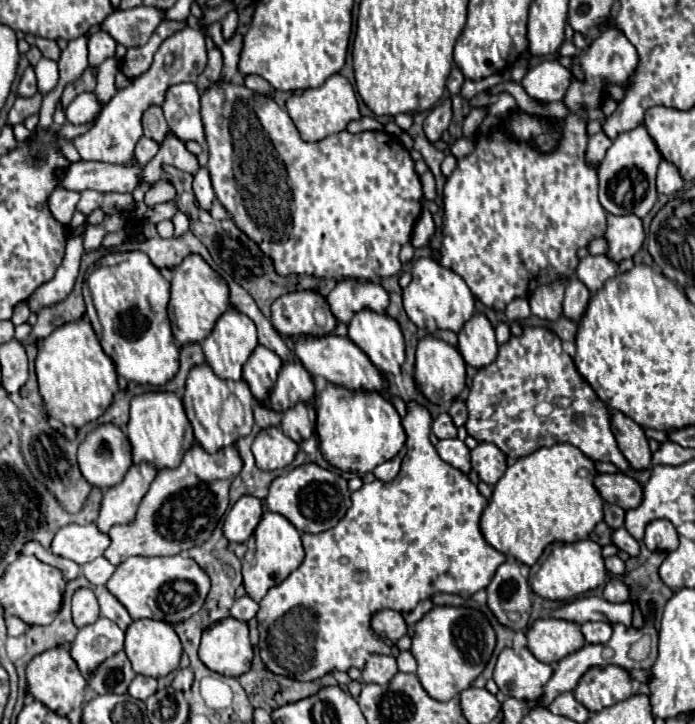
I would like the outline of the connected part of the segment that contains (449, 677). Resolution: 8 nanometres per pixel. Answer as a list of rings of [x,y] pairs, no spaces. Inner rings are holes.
[[[433,606],[417,624],[411,652],[417,660],[417,676],[435,700],[451,700],[483,672],[495,648],[495,630],[481,610],[467,606]]]

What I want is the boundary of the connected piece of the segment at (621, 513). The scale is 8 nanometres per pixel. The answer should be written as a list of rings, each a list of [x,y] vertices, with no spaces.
[[[605,504],[605,522],[611,528],[621,528],[625,520],[625,510],[619,508],[617,504]]]

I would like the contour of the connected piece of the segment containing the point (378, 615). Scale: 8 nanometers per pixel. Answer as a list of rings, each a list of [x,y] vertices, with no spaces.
[[[395,610],[375,612],[371,618],[371,628],[375,634],[379,634],[381,638],[387,638],[391,642],[397,642],[407,632],[407,624],[405,624],[403,616]]]

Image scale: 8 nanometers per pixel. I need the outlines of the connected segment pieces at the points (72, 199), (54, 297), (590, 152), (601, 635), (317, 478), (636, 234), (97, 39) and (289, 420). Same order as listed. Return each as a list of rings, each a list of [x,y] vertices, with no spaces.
[[[57,186],[55,192],[49,196],[49,208],[51,214],[65,226],[69,226],[73,214],[75,214],[75,206],[79,202],[79,192],[73,190],[65,190],[63,186]]]
[[[77,234],[67,240],[67,252],[65,252],[63,264],[55,272],[55,278],[39,286],[27,300],[29,310],[33,314],[41,312],[43,308],[53,308],[55,304],[63,302],[71,294],[75,286],[75,278],[79,274],[81,256],[83,256],[83,234]]]
[[[603,130],[597,132],[597,134],[593,134],[589,138],[589,144],[587,144],[587,162],[589,164],[599,164],[611,144],[613,144],[611,138]]]
[[[585,622],[585,624],[581,624],[581,632],[585,636],[585,642],[605,644],[607,640],[611,640],[613,628],[609,622]]]
[[[303,464],[285,476],[277,476],[269,486],[265,502],[271,512],[285,516],[299,532],[317,534],[331,530],[345,516],[351,506],[351,492],[347,488],[347,480],[341,474],[325,470],[317,464]]]
[[[607,214],[607,232],[609,242],[607,256],[615,262],[633,258],[645,240],[643,222],[637,216],[611,216]]]
[[[103,30],[91,34],[89,36],[89,64],[99,66],[107,58],[113,58],[115,56],[115,46],[117,46],[117,42],[113,40],[111,34],[107,34]]]
[[[297,402],[287,412],[283,412],[281,430],[289,438],[293,438],[295,442],[307,440],[313,434],[313,428],[311,428],[311,422],[309,422],[309,410],[307,410],[305,402]]]

